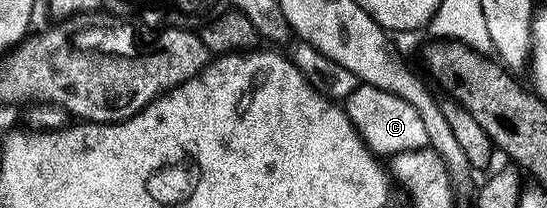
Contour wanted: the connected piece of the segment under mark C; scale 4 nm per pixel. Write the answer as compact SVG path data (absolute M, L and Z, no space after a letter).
M361 84L344 103L343 109L361 139L374 155L406 154L412 150L426 149L429 146L427 127L424 126L419 112L407 100L403 100L395 94L388 94L374 86Z

